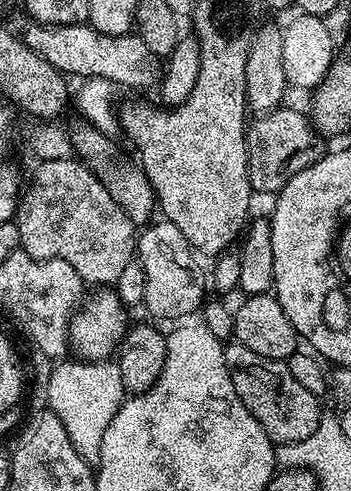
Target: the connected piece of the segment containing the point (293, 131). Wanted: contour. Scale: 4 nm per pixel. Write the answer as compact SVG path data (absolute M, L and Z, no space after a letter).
M281 105L275 111L261 114L253 123L251 120L247 124L248 176L253 192L280 192L290 177L302 173L302 169L317 163L326 153L325 140L312 126L309 116L288 106Z

